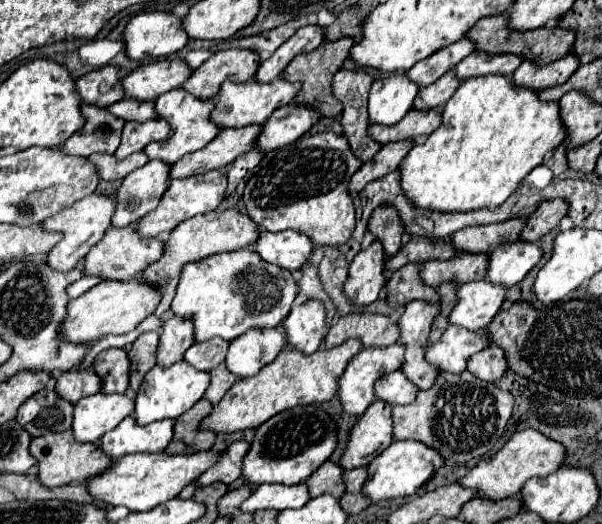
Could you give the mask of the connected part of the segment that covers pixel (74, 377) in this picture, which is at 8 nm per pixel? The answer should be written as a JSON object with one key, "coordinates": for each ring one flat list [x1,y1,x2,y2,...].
{"coordinates":[[78,368,68,370,56,380,56,394,72,404,76,404,76,400,88,394,96,394,98,390,100,390,100,378,92,370,90,372]]}

